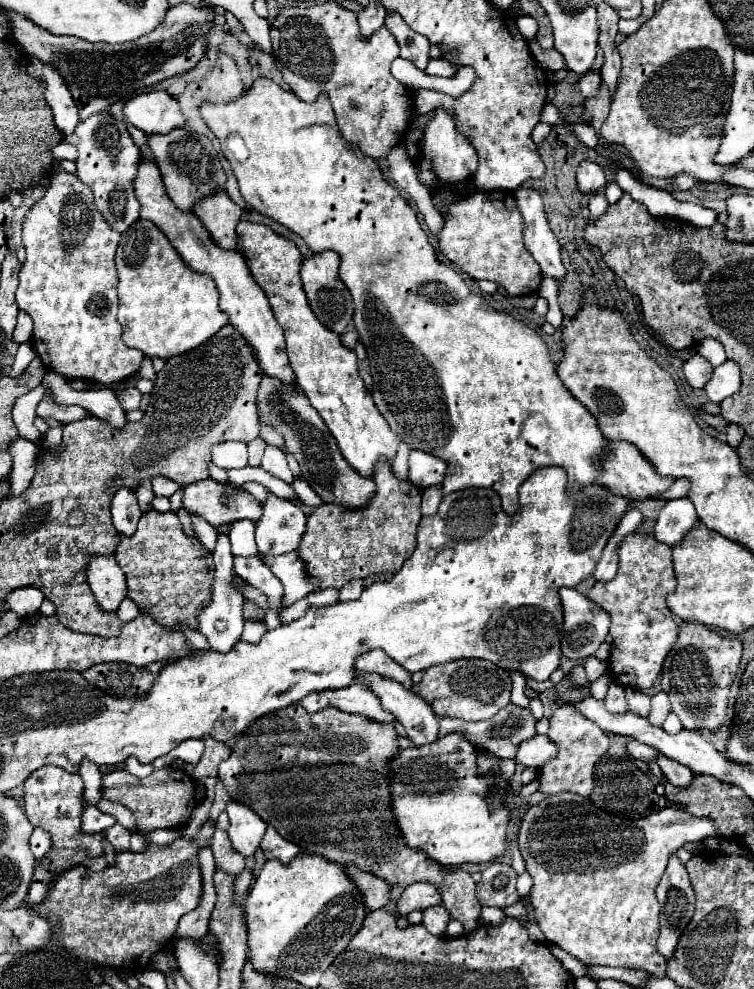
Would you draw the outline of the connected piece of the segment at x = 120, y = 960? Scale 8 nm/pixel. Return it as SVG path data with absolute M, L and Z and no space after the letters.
M206 821L194 839L178 837L168 847L150 847L144 853L116 851L116 863L108 865L100 873L90 871L84 865L70 867L50 881L50 891L46 893L42 903L38 903L36 907L24 903L22 907L28 909L32 915L44 917L48 923L52 923L50 927L52 947L62 947L64 951L72 953L82 961L90 961L104 967L136 967L140 961L142 967L146 967L150 959L158 951L166 949L172 937L176 935L180 915L192 911L194 905L198 905L198 893L202 885L194 853L198 851L198 845L210 845L212 833L214 825Z

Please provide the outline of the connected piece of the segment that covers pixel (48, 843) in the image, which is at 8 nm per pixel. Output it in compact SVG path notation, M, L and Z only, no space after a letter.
M36 827L32 837L30 837L30 847L32 847L32 853L36 857L36 861L40 861L52 847L52 837L50 833L46 833L42 827Z

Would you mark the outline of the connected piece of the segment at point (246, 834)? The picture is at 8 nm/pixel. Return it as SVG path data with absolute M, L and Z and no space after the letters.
M228 801L226 813L230 817L228 835L234 849L240 851L244 857L254 855L266 831L266 823L240 801Z

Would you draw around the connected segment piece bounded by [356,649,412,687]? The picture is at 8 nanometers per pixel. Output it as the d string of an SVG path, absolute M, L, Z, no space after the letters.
M372 649L364 655L360 655L356 659L356 669L358 671L370 671L370 673L378 673L382 677L390 677L398 683L406 683L404 687L412 687L412 679L410 673L398 665L394 659L390 659L386 653L382 653L382 649Z

